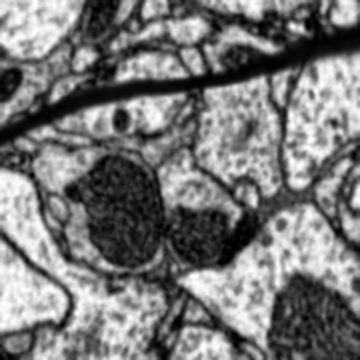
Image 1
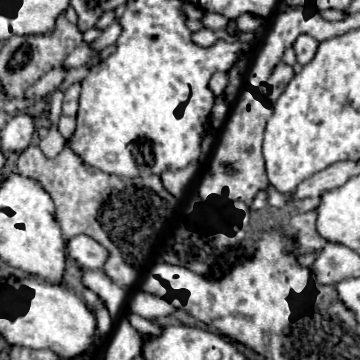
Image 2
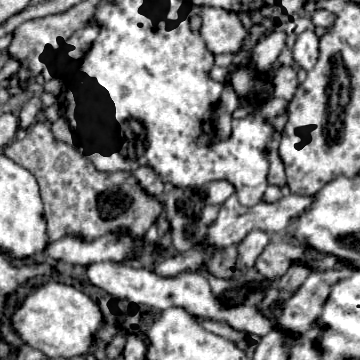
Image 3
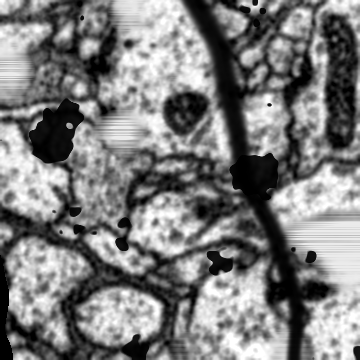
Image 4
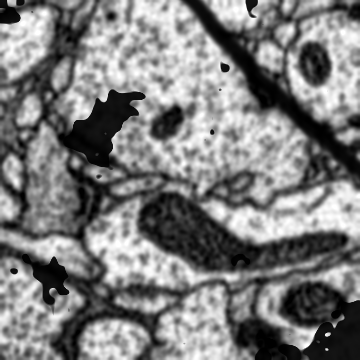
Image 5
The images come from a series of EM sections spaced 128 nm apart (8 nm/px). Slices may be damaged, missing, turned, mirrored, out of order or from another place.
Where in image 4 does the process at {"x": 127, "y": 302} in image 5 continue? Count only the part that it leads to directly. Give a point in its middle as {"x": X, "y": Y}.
{"x": 189, "y": 270}

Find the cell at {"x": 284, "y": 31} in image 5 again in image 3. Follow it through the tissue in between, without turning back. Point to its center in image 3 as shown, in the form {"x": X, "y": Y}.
{"x": 322, "y": 18}

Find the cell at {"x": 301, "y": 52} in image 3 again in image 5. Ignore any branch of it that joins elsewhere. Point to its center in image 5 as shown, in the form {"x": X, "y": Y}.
{"x": 268, "y": 57}

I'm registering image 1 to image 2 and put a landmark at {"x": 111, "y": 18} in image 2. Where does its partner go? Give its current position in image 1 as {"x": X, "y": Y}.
{"x": 107, "y": 33}

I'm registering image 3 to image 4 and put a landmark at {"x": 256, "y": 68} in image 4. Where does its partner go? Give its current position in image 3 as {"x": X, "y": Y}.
{"x": 262, "y": 84}

